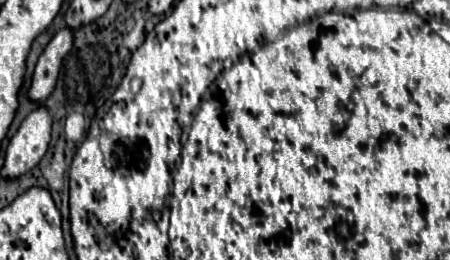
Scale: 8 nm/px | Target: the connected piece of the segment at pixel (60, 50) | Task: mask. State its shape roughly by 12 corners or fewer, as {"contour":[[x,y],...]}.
{"contour":[[62,28],[38,58],[30,100],[44,102],[56,86],[74,30]]}

